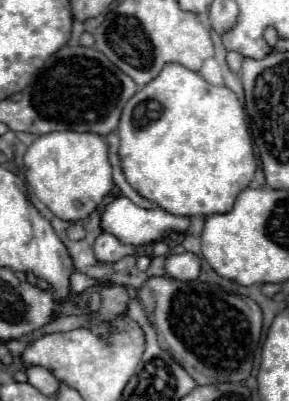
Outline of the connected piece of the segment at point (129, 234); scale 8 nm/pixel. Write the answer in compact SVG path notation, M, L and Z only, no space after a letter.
M118 196L114 202L110 202L104 210L104 216L102 216L102 230L104 232L110 232L120 242L134 244L134 246L142 246L142 244L148 244L148 242L154 242L154 240L162 240L164 236L168 236L170 230L172 232L186 232L188 226L190 226L190 218L186 218L186 216L176 216L176 214L170 214L162 208L146 210L146 208L136 206L126 196Z

